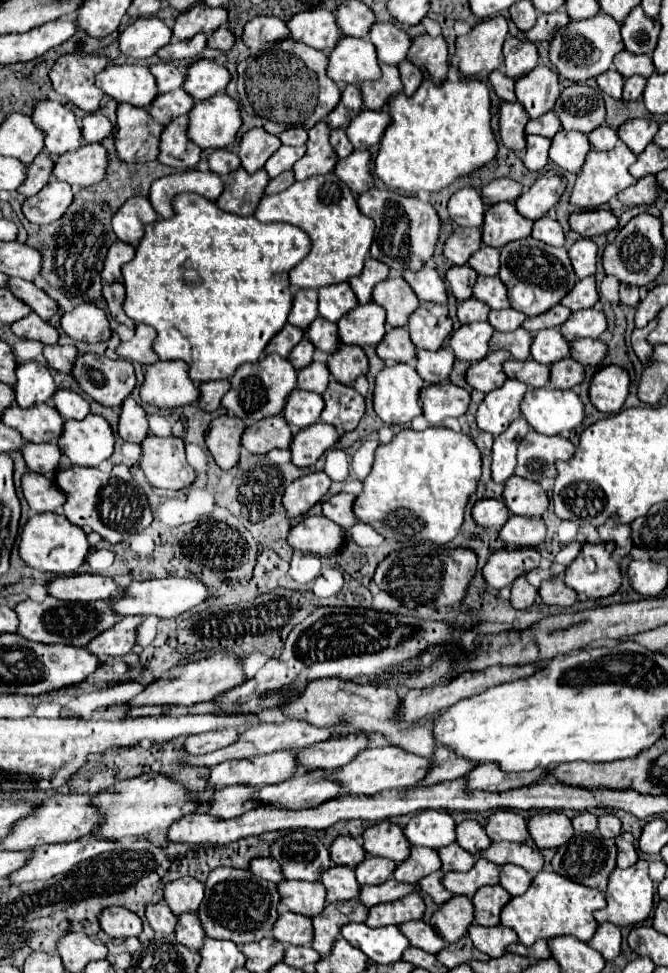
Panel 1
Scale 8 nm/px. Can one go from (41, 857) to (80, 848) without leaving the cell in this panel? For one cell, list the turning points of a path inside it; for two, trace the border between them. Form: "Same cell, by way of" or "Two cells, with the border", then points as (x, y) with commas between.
Same cell, by way of (42, 858)

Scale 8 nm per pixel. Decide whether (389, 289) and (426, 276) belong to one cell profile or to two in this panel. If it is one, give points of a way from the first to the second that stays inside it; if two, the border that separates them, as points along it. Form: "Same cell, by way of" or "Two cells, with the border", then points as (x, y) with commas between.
Two cells, with the border (401, 274), (403, 276), (403, 279), (406, 280), (406, 282), (411, 286), (411, 291), (414, 291), (415, 295), (418, 296), (420, 300)

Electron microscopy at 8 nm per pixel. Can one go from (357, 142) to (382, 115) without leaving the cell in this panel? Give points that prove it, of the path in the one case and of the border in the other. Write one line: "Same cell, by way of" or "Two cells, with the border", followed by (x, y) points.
Same cell, by way of (358, 130)

